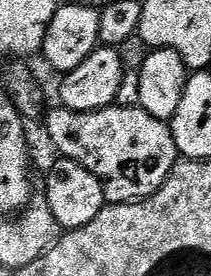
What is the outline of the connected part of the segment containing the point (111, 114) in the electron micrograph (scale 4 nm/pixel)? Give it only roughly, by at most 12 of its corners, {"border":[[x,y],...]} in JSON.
{"border":[[50,108],[53,145],[111,205],[158,193],[179,160],[143,111]]}

